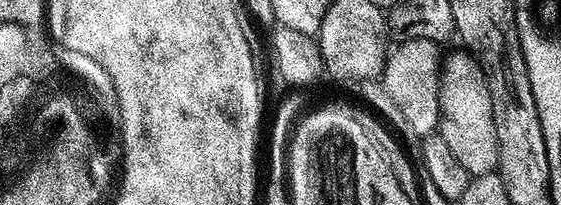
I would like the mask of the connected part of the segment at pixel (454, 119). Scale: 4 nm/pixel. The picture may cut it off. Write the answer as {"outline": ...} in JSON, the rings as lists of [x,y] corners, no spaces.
{"outline":[[[462,49],[444,61],[440,134],[448,141],[456,161],[472,177],[491,174],[499,166],[498,123],[494,120],[492,93],[478,60]]]}

